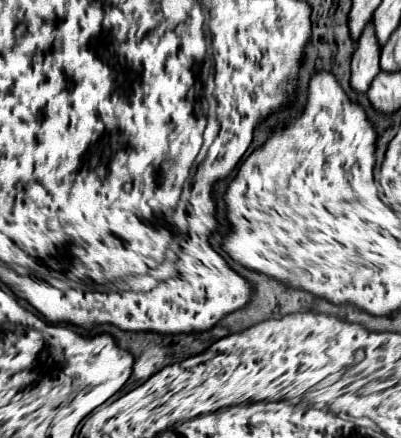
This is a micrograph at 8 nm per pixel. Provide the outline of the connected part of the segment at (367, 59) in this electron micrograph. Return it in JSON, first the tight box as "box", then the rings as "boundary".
{"box":[351,24,381,94],"boundary":[[[369,24],[359,38],[359,46],[351,60],[351,88],[355,92],[361,92],[361,94],[367,92],[369,84],[373,82],[377,72],[381,72],[379,54],[381,54],[381,48],[377,46],[377,40],[373,34],[373,24]]]}

